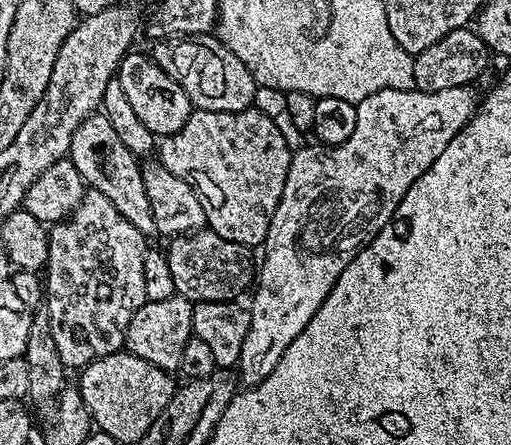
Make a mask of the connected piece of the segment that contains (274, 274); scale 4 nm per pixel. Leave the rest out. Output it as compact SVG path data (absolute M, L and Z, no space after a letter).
M472 86L455 88L454 90L442 90L441 92L417 92L415 90L394 90L393 88L378 90L374 94L370 94L370 98L366 98L362 103L356 105L354 134L350 134L350 138L346 138L346 142L335 146L315 146L316 148L299 149L297 147L293 151L292 161L288 167L286 182L284 183L284 193L281 194L278 206L274 210L272 221L270 222L270 230L266 234L262 245L264 261L261 264L259 261L258 279L255 281L254 291L251 293L251 296L253 295L252 304L250 303L248 314L250 330L246 334L246 339L242 341L242 354L240 355L240 363L238 365L241 385L244 388L253 388L262 382L266 382L266 378L272 375L274 366L280 365L280 361L287 357L290 342L294 342L294 338L304 335L305 330L311 325L314 314L318 314L320 307L323 304L327 304L330 290L342 279L346 266L350 266L353 258L358 256L363 248L367 248L372 243L373 238L387 226L394 214L394 210L398 206L398 202L402 202L406 190L410 190L410 186L414 186L417 178L432 165L434 158L438 158L438 154L442 154L442 150L446 150L450 138L454 138L460 133L460 128L468 124L472 113L478 107L476 90Z

